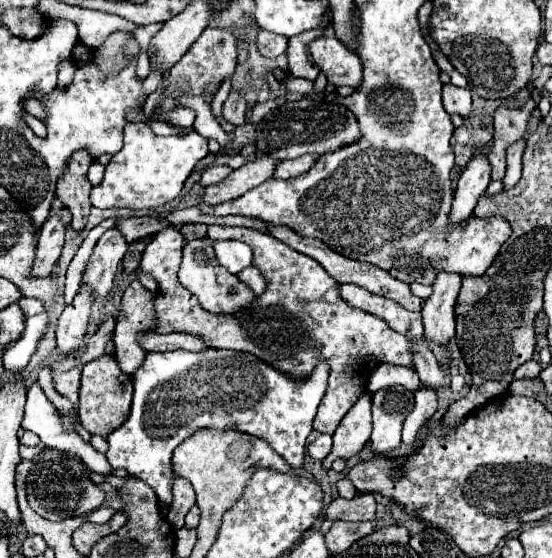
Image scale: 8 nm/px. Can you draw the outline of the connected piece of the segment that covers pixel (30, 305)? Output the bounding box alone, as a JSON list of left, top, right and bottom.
[18,298,44,316]

